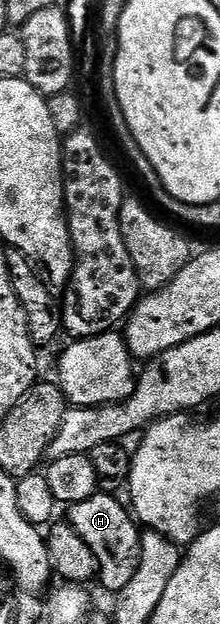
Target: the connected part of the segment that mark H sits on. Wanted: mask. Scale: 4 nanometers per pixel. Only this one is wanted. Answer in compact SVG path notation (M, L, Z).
M99 491L84 499L84 503L69 506L68 520L75 536L86 543L89 554L94 558L100 570L100 581L111 595L117 595L128 587L139 565L141 555L141 528L131 510L118 502L117 496Z

